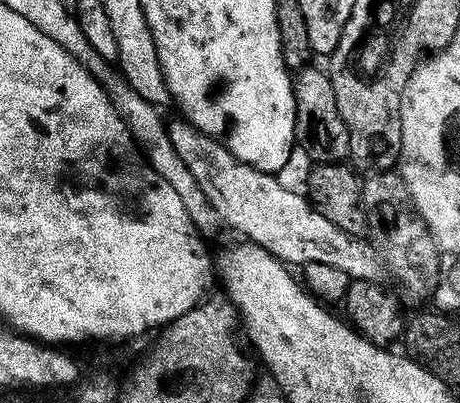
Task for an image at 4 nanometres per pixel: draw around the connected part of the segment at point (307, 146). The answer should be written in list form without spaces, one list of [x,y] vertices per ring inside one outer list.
[[[304,67],[294,74],[295,90],[295,140],[300,149],[316,164],[342,162],[349,154],[349,131],[341,111],[337,111],[337,95],[333,95],[333,83],[326,72]]]

